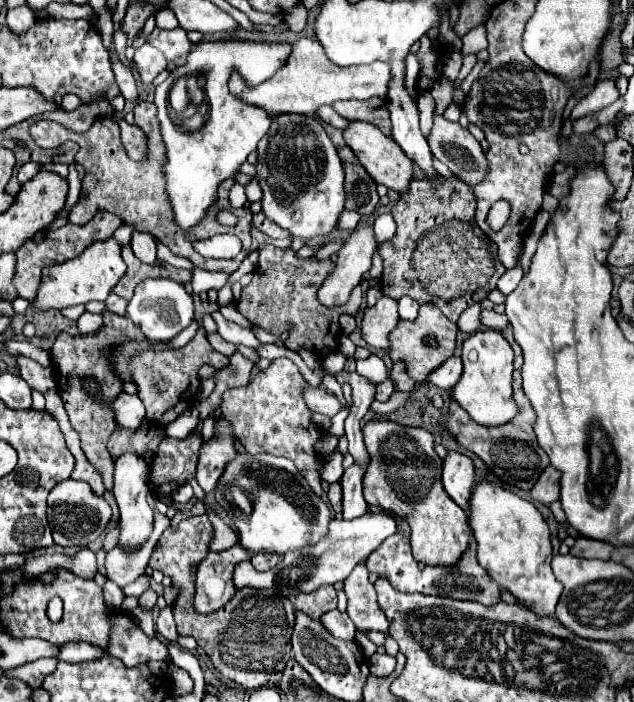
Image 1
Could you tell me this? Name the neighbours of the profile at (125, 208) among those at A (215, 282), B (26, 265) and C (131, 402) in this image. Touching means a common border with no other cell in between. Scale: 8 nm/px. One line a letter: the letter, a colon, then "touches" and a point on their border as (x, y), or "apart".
A: touches (211, 270)
B: touches (95, 215)
C: apart

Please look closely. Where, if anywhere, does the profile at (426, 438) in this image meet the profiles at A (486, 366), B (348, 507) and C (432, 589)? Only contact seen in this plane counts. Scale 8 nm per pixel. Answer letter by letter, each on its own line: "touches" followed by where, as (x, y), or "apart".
A: apart
B: touches (362, 489)
C: touches (454, 563)

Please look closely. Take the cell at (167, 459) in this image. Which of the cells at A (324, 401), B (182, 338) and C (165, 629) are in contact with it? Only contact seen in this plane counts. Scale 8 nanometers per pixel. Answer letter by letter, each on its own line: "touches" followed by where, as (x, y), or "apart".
A: apart
B: apart
C: apart

